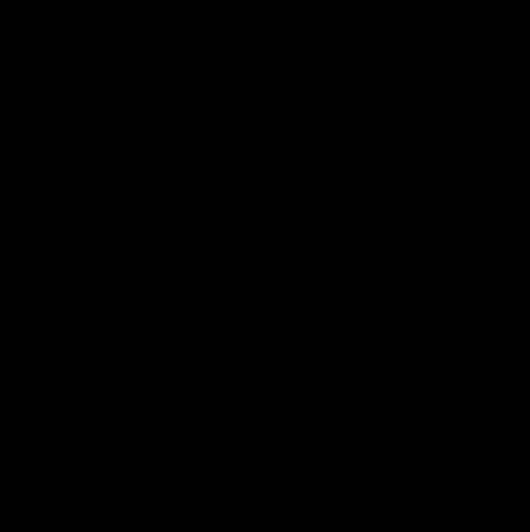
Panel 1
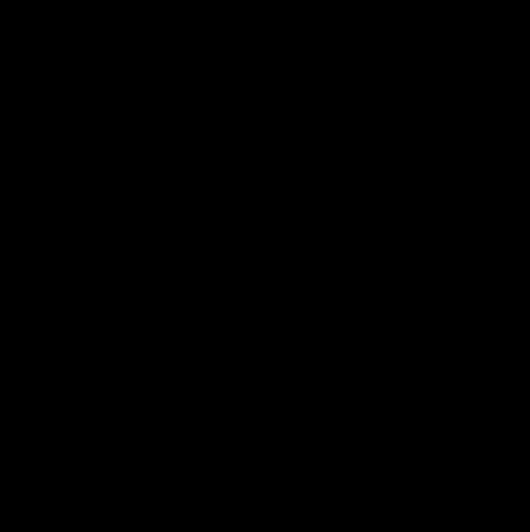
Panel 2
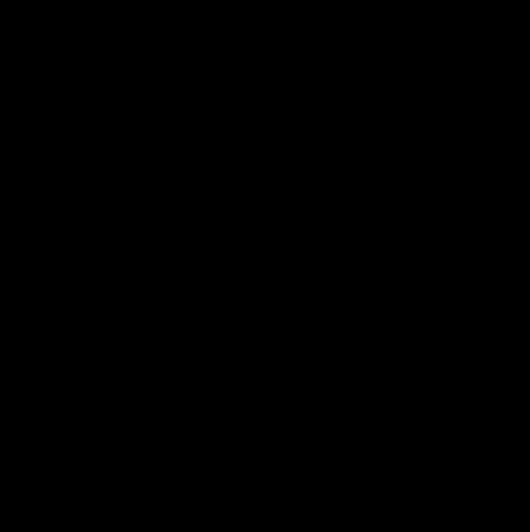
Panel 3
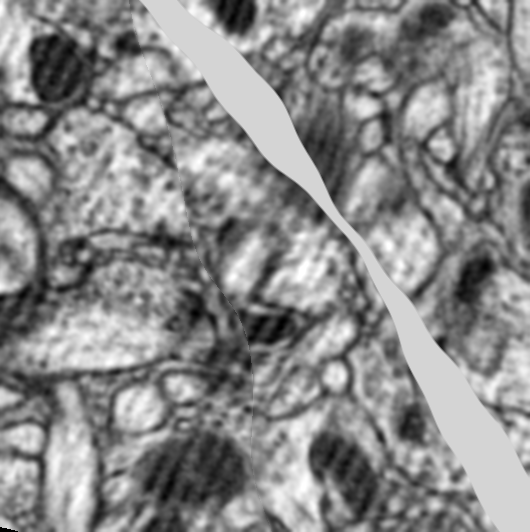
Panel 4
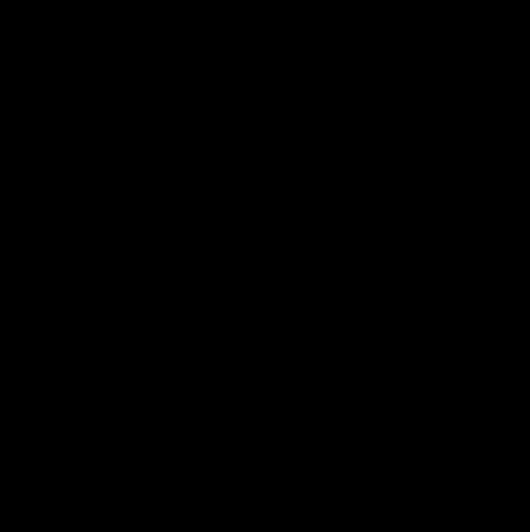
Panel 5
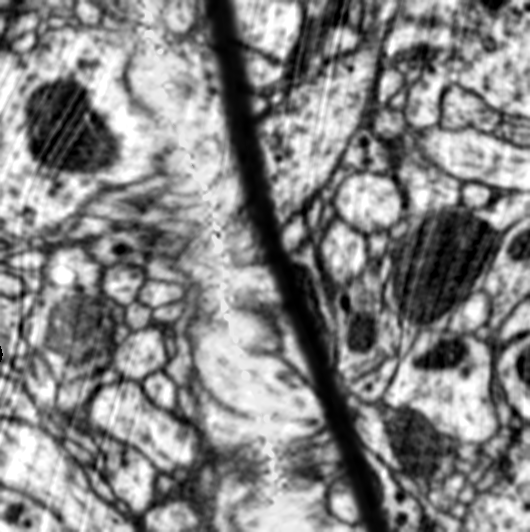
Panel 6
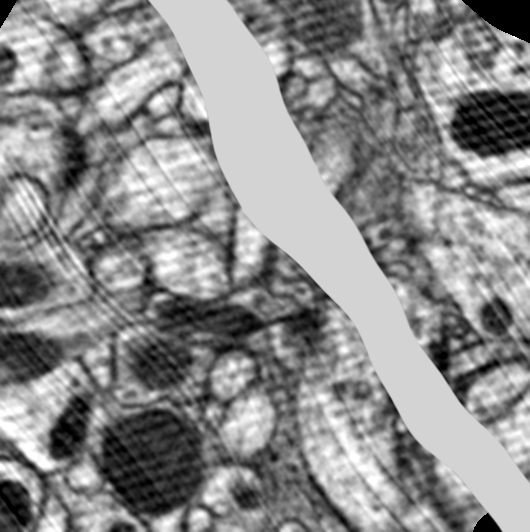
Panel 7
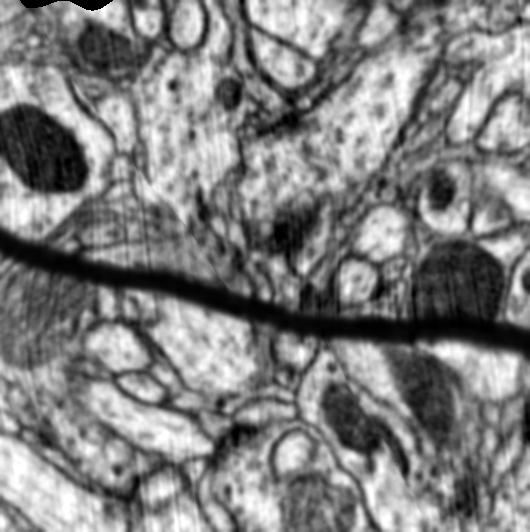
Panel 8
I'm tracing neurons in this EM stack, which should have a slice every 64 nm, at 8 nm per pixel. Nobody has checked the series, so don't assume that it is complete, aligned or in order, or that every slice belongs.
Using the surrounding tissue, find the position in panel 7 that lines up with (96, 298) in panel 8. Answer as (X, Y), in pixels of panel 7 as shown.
(313, 60)

